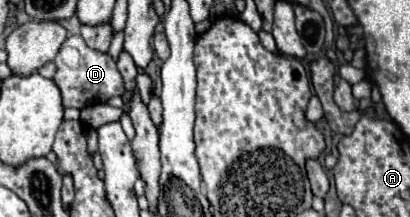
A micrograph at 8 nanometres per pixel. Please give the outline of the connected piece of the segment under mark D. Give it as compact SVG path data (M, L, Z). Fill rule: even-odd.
M80 35L68 37L56 59L56 75L54 81L60 87L62 93L62 103L64 107L76 107L84 109L88 101L108 101L114 95L124 95L124 81L120 77L120 71L116 69L116 61L108 53L96 53L96 49L90 49Z

